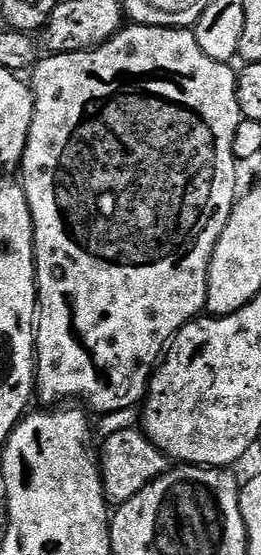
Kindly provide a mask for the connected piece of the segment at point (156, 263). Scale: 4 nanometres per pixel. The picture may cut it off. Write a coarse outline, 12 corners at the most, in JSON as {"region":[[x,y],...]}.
{"region":[[187,27],[46,56],[37,397],[134,409],[207,308],[239,79]]}

